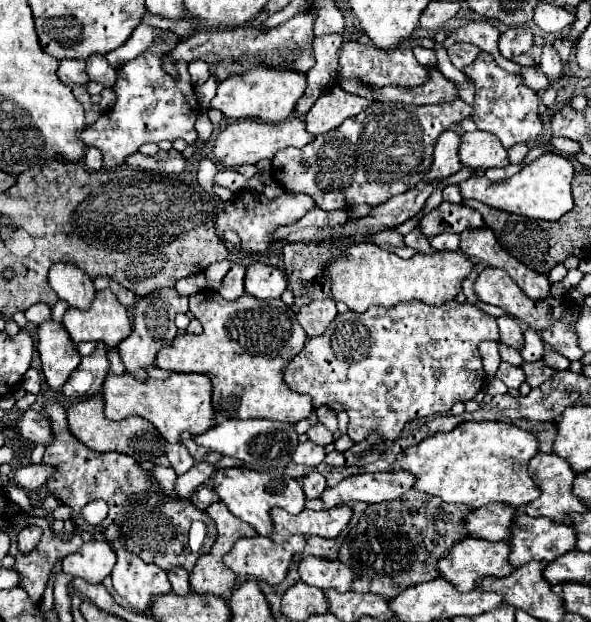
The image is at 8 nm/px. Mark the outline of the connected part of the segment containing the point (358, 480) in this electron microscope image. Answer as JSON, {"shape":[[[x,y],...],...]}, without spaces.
{"shape":[[[387,471],[387,473],[361,473],[343,479],[339,485],[325,489],[321,501],[327,507],[347,505],[351,501],[381,503],[399,499],[415,483],[415,475],[409,471]]]}

